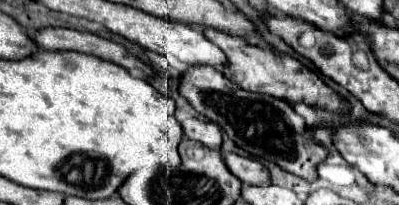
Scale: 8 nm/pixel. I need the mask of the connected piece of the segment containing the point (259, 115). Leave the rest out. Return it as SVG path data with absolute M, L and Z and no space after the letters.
M209 65L191 67L183 75L179 91L199 115L217 123L241 149L253 153L253 157L271 161L305 181L317 179L317 167L327 159L327 149L315 139L303 139L307 123L285 99L245 91Z

